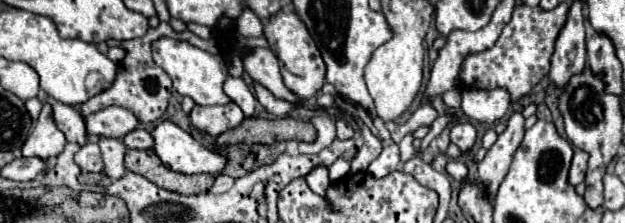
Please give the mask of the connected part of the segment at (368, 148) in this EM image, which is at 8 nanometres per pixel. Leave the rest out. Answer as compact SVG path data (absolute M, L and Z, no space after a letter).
M362 128L362 136L364 136L364 146L356 152L354 160L352 160L352 172L364 172L372 160L376 160L382 152L382 142L378 136L374 136L368 128Z

